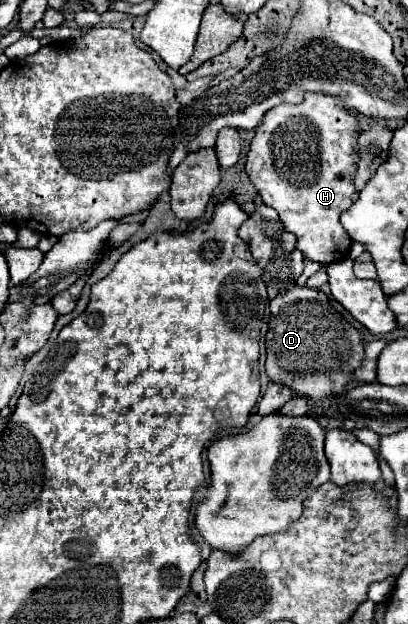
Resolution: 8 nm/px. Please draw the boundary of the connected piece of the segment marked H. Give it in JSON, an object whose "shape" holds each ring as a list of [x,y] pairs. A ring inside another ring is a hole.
{"shape":[[[312,93],[312,95],[306,95],[306,99],[300,103],[300,105],[280,105],[280,107],[274,107],[272,111],[268,111],[268,115],[264,115],[262,119],[262,125],[256,129],[256,135],[250,143],[250,151],[248,151],[248,159],[246,159],[246,173],[250,177],[250,181],[254,183],[254,187],[258,189],[260,197],[264,199],[264,203],[272,209],[278,211],[280,215],[280,221],[282,225],[292,233],[296,235],[296,247],[300,249],[300,253],[310,259],[310,261],[316,261],[320,265],[330,265],[330,263],[336,263],[336,261],[342,261],[342,259],[348,259],[348,253],[350,253],[350,245],[352,245],[352,239],[348,237],[348,233],[344,231],[342,223],[340,223],[340,215],[352,207],[352,203],[356,201],[356,189],[354,189],[354,171],[356,171],[356,135],[360,133],[360,127],[358,127],[358,121],[354,119],[354,115],[350,111],[344,111],[344,107],[340,107],[340,99],[332,99],[330,95],[320,95],[320,93]]]}

